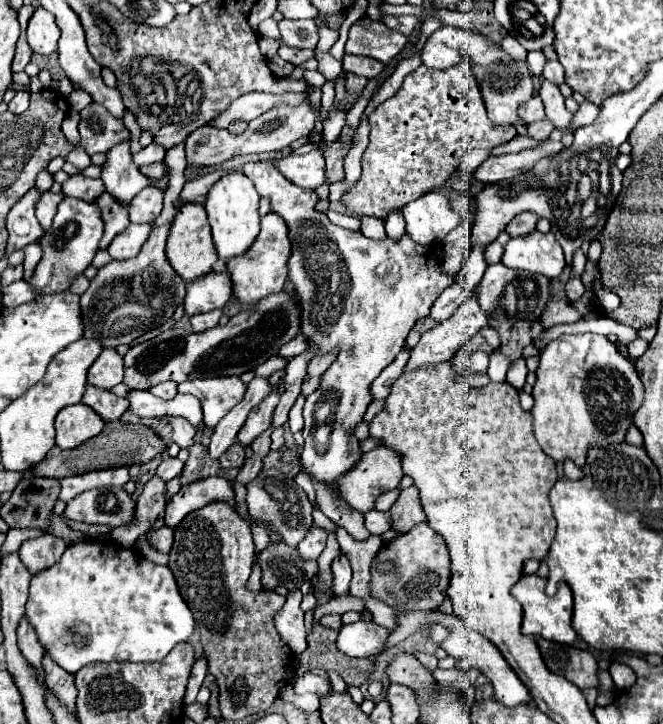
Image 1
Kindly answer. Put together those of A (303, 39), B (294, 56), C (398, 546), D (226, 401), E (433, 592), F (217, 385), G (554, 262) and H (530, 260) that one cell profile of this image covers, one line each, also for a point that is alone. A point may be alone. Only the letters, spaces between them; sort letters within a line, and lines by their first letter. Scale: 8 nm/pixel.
A
B
C E
D F
G H

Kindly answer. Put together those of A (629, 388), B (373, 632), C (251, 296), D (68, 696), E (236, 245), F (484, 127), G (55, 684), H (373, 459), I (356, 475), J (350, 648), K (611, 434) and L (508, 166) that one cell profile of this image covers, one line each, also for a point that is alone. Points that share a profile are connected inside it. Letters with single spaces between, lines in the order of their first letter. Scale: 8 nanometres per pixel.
A K
B J
C
D G
E
F
H I
L

